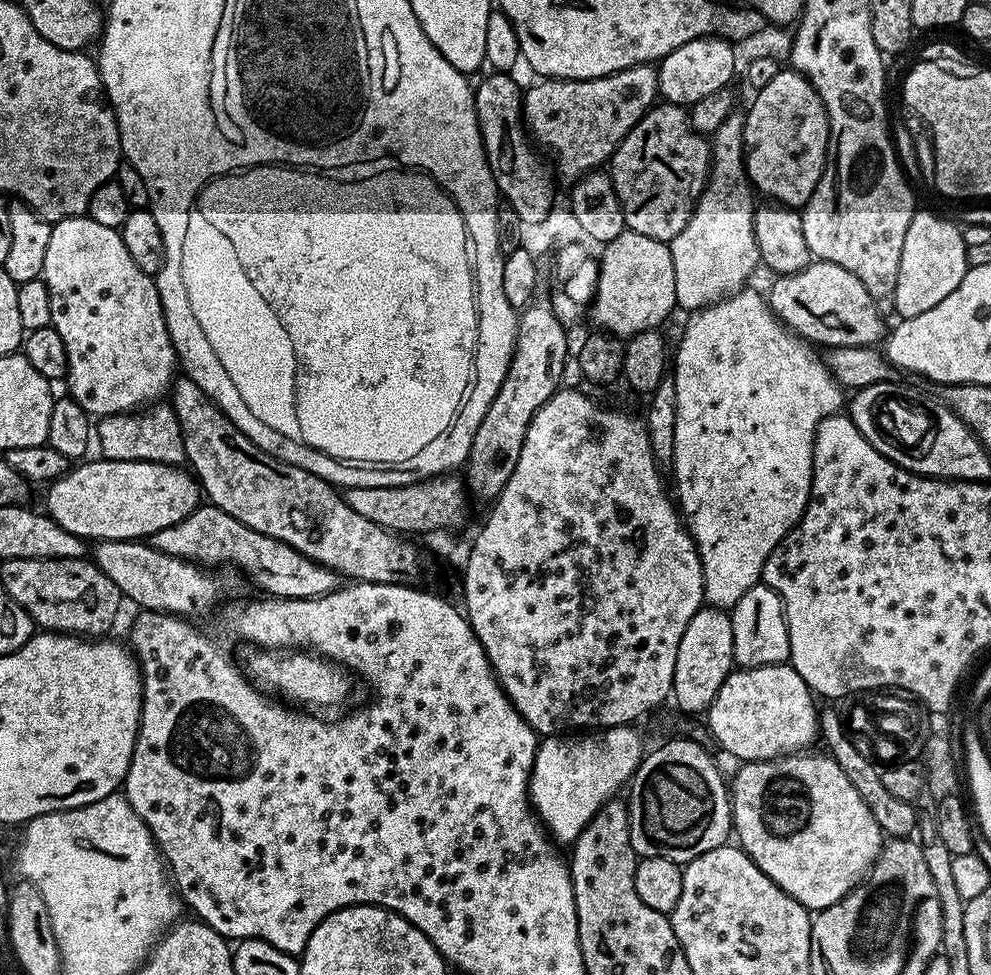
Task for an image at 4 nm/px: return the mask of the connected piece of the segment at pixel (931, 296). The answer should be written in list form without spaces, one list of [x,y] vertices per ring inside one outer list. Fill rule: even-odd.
[[[917,210],[910,218],[906,239],[902,242],[902,262],[898,262],[898,286],[894,312],[900,318],[926,314],[960,285],[968,273],[968,248],[960,233],[961,225],[951,224],[936,212]]]

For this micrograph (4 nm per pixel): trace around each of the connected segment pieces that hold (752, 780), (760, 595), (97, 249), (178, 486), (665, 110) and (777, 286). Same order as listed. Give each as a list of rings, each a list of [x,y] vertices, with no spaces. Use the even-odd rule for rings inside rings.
[[[805,750],[790,756],[779,756],[773,760],[750,760],[741,763],[739,765],[740,769],[736,772],[736,777],[731,777],[730,780],[732,827],[739,847],[743,848],[746,855],[756,863],[758,870],[762,870],[762,874],[769,876],[783,892],[793,896],[801,906],[809,910],[834,906],[834,902],[838,902],[847,892],[851,892],[867,876],[873,864],[876,863],[877,858],[880,857],[881,847],[886,840],[878,822],[874,822],[874,814],[870,814],[866,802],[862,802],[862,794],[858,794],[858,790],[854,790],[854,786],[850,786],[846,774],[842,774],[842,766],[838,766],[838,762],[832,755],[823,755],[819,756],[816,750]]]
[[[763,582],[755,584],[730,610],[734,630],[733,661],[741,669],[761,668],[771,664],[783,664],[790,654],[790,634],[784,617],[780,595]]]
[[[88,215],[68,216],[64,220],[55,221],[52,224],[52,233],[50,234],[50,246],[46,246],[46,262],[44,263],[44,275],[42,277],[46,282],[46,290],[50,290],[50,318],[52,319],[50,327],[62,338],[62,346],[66,346],[66,358],[68,359],[68,375],[66,385],[68,384],[67,395],[82,406],[82,410],[88,413],[92,418],[103,418],[113,416],[119,412],[135,412],[153,402],[159,401],[160,396],[169,391],[172,387],[172,381],[178,372],[178,361],[176,351],[170,342],[170,334],[166,330],[166,320],[162,314],[162,302],[158,299],[158,290],[153,277],[146,275],[138,266],[134,266],[134,258],[126,250],[126,242],[122,242],[119,231],[110,226],[102,226],[94,222]]]
[[[85,459],[69,467],[63,476],[51,481],[46,488],[47,515],[51,516],[54,522],[58,522],[62,530],[70,530],[70,534],[82,536],[89,542],[151,538],[158,530],[166,530],[166,526],[174,526],[174,522],[182,522],[182,518],[186,518],[202,503],[202,489],[195,475],[183,467],[145,460],[92,459]]]
[[[657,103],[626,134],[610,161],[610,175],[620,199],[624,227],[671,242],[691,218],[712,166],[709,141],[692,129],[681,105]]]
[[[816,260],[800,272],[776,276],[773,281],[772,289],[766,292],[769,308],[785,328],[805,341],[816,346],[824,344],[828,348],[867,348],[879,345],[879,340],[881,343],[885,339],[885,317],[874,298],[870,298],[866,286],[862,286],[850,270]]]

